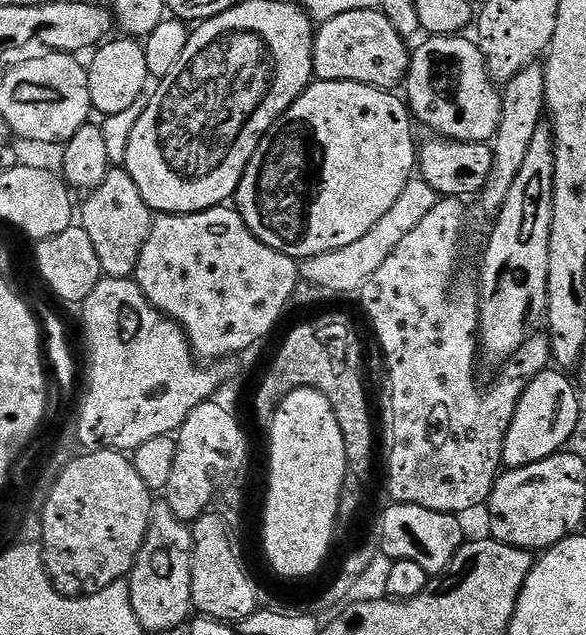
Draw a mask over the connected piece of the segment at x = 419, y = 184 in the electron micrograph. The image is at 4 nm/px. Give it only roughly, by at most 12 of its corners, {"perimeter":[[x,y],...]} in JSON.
{"perimeter":[[410,179],[360,242],[301,261],[301,279],[361,293],[438,193]]}

